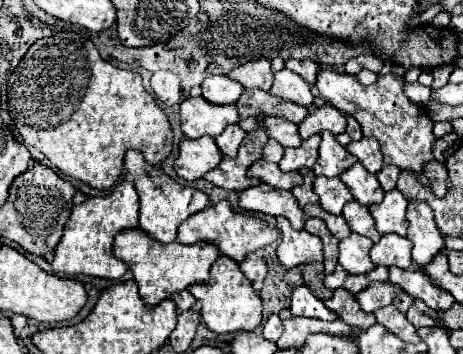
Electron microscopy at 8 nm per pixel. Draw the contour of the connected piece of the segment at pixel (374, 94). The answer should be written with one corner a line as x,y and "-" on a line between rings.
329,69
319,71
317,89
325,101
337,107
343,113
353,115
365,137
375,137
381,143
385,163
395,165
399,169
411,169
421,177
423,163
433,159
433,145
437,137
433,135
433,119
429,117
425,107
417,107
403,91
403,77
395,73
379,75
379,81
365,87
353,75
335,73

